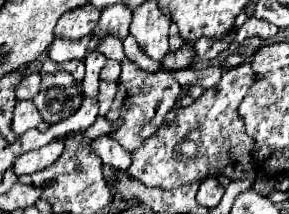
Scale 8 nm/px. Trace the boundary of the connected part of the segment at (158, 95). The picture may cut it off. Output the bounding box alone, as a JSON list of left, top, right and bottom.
[107,58,181,152]

